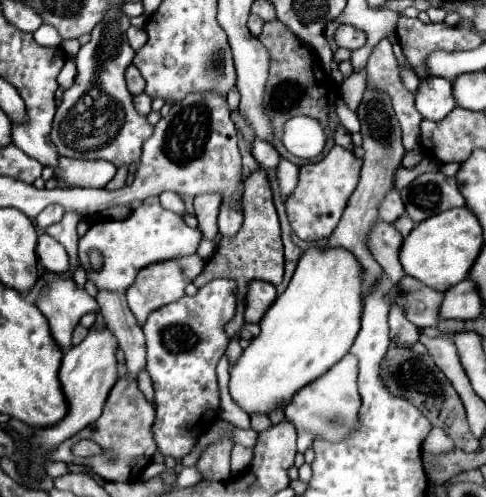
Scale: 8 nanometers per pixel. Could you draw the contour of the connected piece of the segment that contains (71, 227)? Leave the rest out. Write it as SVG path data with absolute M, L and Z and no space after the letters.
M67 212L61 222L53 224L49 230L45 230L49 236L53 236L57 242L61 242L65 246L67 254L69 254L69 264L71 266L69 266L67 272L59 274L61 278L73 278L73 272L79 266L77 264L77 240L79 240L79 236L77 236L77 230L75 230L77 222L79 222L79 216L75 212Z

